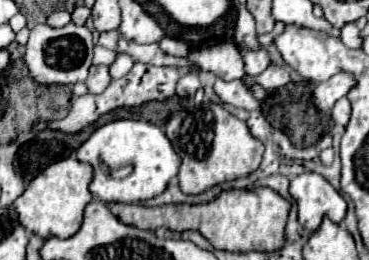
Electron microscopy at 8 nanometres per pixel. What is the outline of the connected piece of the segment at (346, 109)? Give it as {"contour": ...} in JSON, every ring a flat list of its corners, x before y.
{"contour":[[347,98,337,100,335,106,333,106,333,110,331,110,331,118,333,118,337,124,345,126,345,124,349,122,349,116,351,116,351,104,349,104,349,100,347,100]]}

